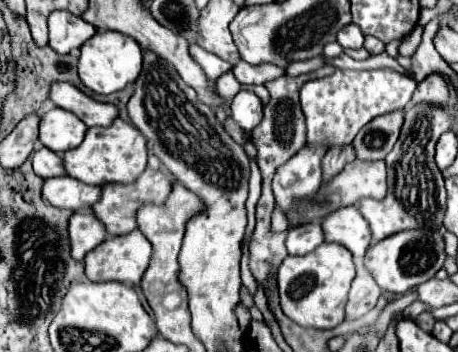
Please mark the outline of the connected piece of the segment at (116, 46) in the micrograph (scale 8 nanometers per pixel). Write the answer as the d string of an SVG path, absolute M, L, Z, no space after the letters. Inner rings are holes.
M111 30L97 32L89 42L81 46L81 56L77 64L79 78L95 94L113 94L123 90L127 84L135 82L141 70L141 58L143 58L141 46L133 38L121 32L111 32Z

